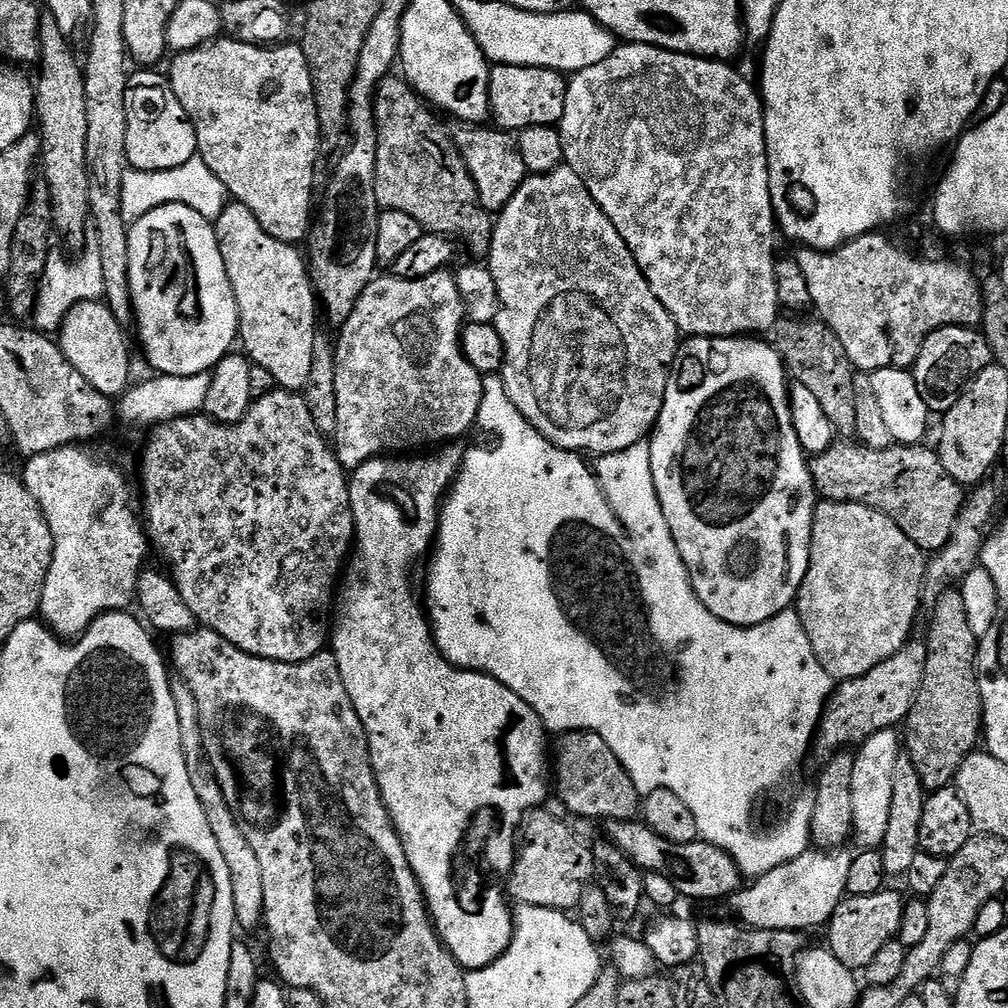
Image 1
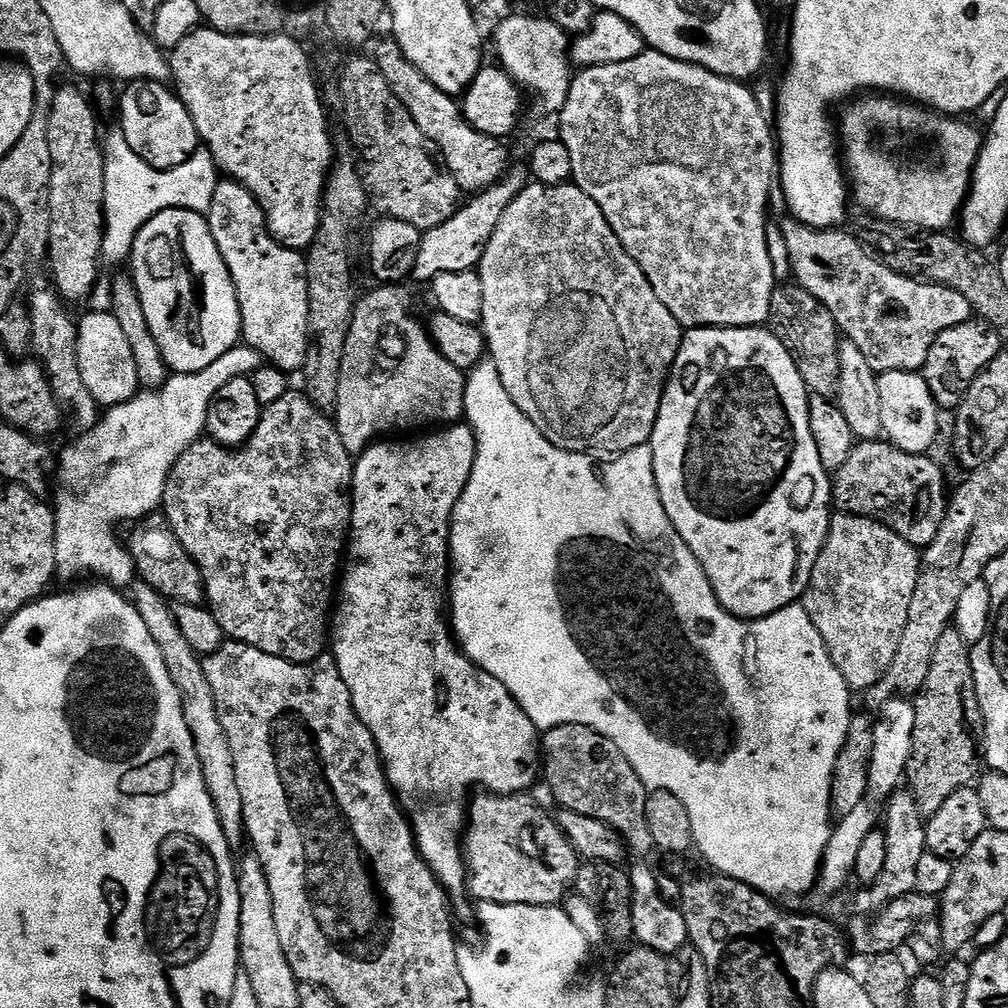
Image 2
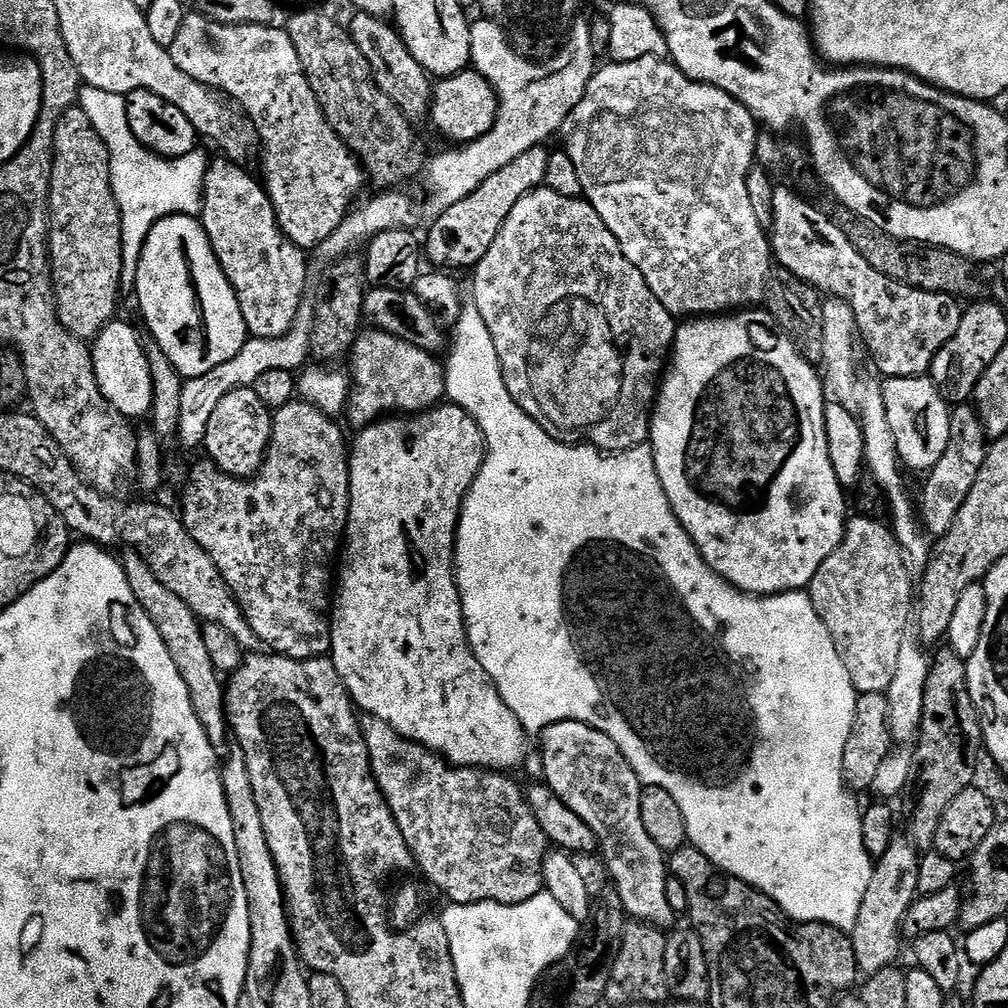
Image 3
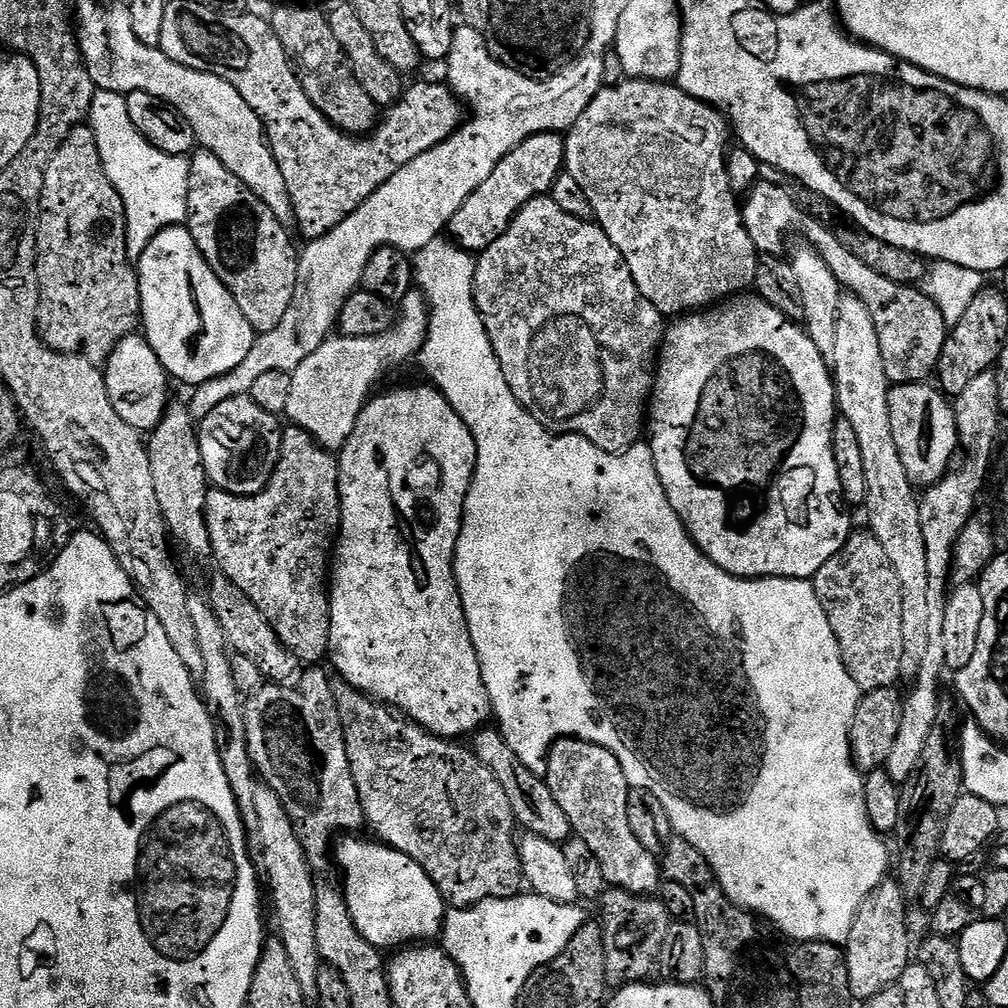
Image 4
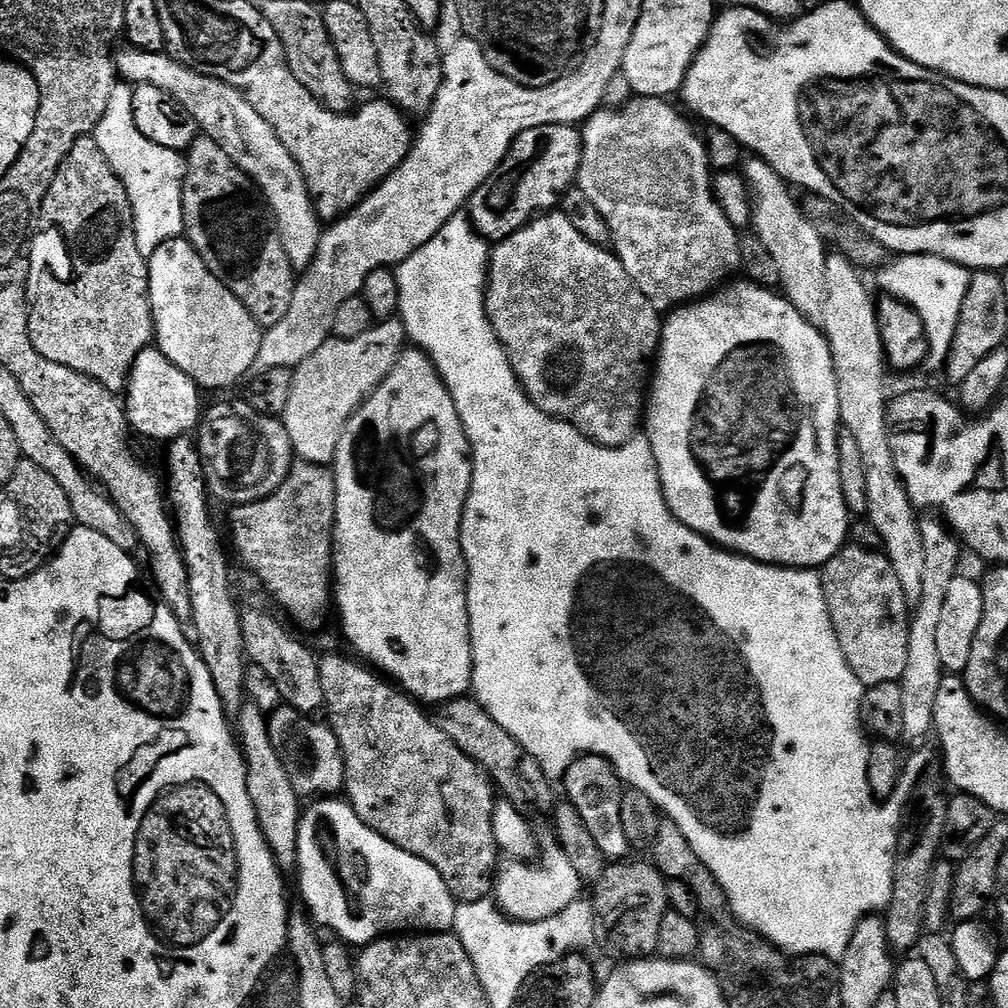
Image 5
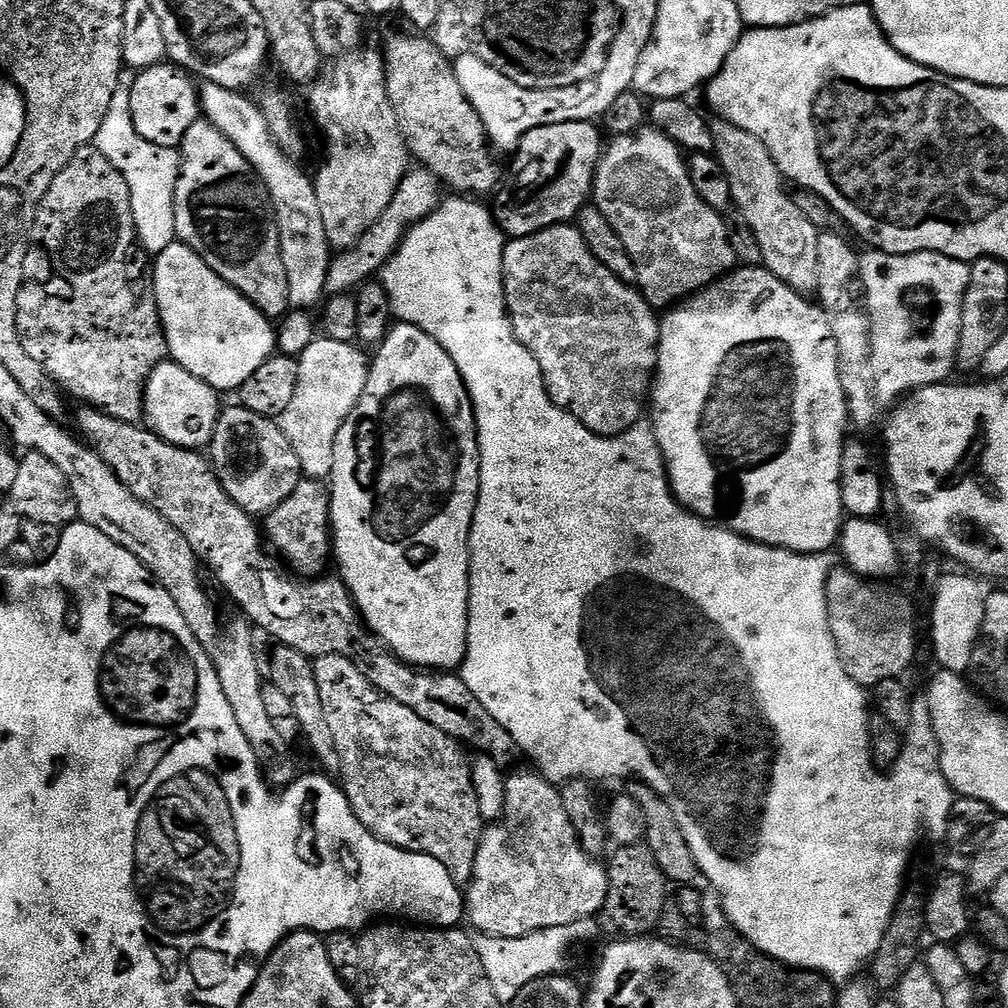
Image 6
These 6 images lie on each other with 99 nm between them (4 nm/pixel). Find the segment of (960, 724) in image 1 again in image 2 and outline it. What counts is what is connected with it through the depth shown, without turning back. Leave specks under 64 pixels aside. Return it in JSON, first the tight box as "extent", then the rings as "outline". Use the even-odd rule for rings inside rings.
{"extent":[906,626,984,818],"outline":[[[949,626],[938,646],[934,646],[930,671],[914,703],[914,738],[910,746],[906,788],[914,802],[918,802],[920,813],[927,818],[950,799],[950,794],[975,785],[982,772],[984,719],[974,686],[972,648],[954,626]]]}

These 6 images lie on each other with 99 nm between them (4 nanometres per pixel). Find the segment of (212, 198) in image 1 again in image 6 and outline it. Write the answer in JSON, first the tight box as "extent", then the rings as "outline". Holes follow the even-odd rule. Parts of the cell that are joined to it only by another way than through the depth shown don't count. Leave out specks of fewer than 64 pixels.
{"extent":[94,87,180,254],"outline":[[[120,87],[110,102],[106,118],[96,135],[94,146],[126,178],[130,186],[130,206],[134,210],[134,226],[139,247],[151,254],[166,250],[176,240],[176,223],[174,222],[174,190],[180,177],[180,153],[174,148],[154,146],[146,142],[130,118],[130,94],[127,87]]]}

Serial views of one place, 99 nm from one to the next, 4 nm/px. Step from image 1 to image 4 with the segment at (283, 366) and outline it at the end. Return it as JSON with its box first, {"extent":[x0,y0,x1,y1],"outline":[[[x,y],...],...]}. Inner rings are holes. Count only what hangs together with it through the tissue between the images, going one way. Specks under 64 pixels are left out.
{"extent":[186,150,298,333],"outline":[[[196,150],[191,153],[188,167],[188,219],[186,227],[194,238],[198,250],[206,258],[206,262],[214,270],[214,274],[230,290],[234,302],[238,302],[238,310],[246,314],[246,322],[256,333],[269,332],[282,322],[286,310],[290,310],[290,302],[294,298],[294,286],[298,278],[297,245],[292,245],[289,229],[278,222],[274,210],[250,190],[212,152]]]}

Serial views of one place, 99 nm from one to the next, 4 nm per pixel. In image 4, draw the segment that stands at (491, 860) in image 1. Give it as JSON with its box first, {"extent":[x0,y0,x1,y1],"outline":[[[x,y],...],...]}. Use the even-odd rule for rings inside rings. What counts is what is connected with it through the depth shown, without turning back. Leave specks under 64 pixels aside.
{"extent":[328,386,493,738],"outline":[[[427,386],[428,388],[396,388],[393,392],[388,392],[385,396],[379,394],[373,395],[368,403],[358,414],[358,422],[354,426],[354,434],[350,434],[350,438],[339,449],[338,459],[340,461],[340,531],[338,533],[338,543],[334,548],[334,563],[330,568],[330,646],[328,647],[328,656],[332,664],[336,667],[336,672],[340,675],[339,679],[345,684],[349,684],[351,688],[357,688],[359,692],[366,696],[372,697],[373,700],[379,700],[393,709],[399,710],[413,724],[420,724],[428,732],[433,732],[436,736],[445,738],[464,738],[469,734],[475,734],[489,723],[490,717],[493,715],[492,703],[488,697],[486,690],[486,682],[482,678],[482,670],[480,663],[476,657],[474,650],[474,642],[470,638],[470,630],[466,622],[466,614],[462,606],[462,598],[460,591],[456,585],[456,571],[454,570],[454,562],[456,561],[456,539],[460,537],[460,527],[462,526],[462,518],[464,517],[464,503],[468,497],[468,491],[472,485],[472,479],[476,473],[476,439],[470,434],[470,430],[466,426],[466,422],[462,422],[462,418],[450,406],[450,402],[435,386]]]}

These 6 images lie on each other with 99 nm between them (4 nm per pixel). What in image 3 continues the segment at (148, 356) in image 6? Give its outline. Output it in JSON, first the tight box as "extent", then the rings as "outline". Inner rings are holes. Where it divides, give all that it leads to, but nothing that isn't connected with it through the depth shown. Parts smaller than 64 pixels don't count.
{"extent":[48,106,122,342],"outline":[[[79,106],[66,110],[66,114],[58,118],[54,146],[56,150],[52,158],[52,179],[48,181],[48,258],[52,274],[52,295],[60,325],[79,340],[91,342],[110,321],[117,319],[116,303],[120,300],[122,283],[122,218],[112,189],[110,154],[102,138],[98,138],[98,130],[90,126],[90,118],[86,118]]]}

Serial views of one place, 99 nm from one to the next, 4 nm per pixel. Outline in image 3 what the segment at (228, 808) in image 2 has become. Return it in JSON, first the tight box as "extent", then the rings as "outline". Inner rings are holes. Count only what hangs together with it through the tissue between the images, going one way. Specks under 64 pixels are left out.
{"extent":[122,551,230,750],"outline":[[[125,551],[122,556],[126,582],[130,582],[130,590],[134,590],[134,598],[138,598],[140,605],[146,610],[150,622],[162,634],[162,642],[166,642],[166,650],[170,650],[170,658],[174,658],[174,666],[178,666],[178,674],[182,674],[182,682],[186,682],[186,690],[190,690],[190,706],[194,706],[194,714],[198,714],[198,722],[202,722],[202,730],[206,730],[206,738],[210,738],[212,745],[220,750],[229,743],[230,729],[228,714],[224,711],[225,681],[221,673],[216,671],[214,662],[210,662],[210,654],[206,651],[206,640],[202,621],[178,598],[178,594],[166,590],[158,578],[146,566],[146,562],[137,552]]]}

